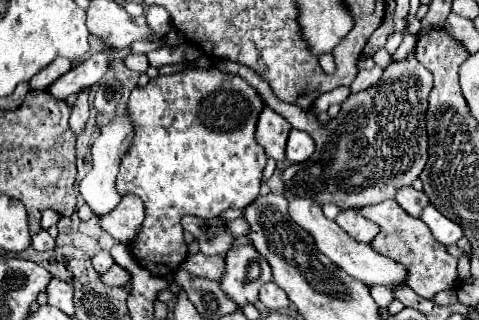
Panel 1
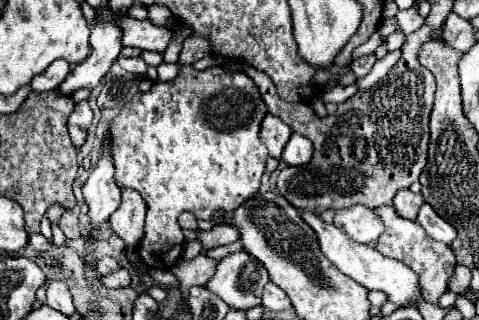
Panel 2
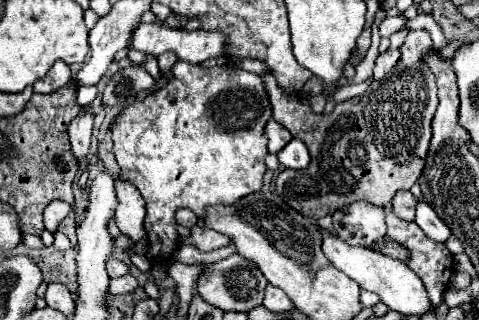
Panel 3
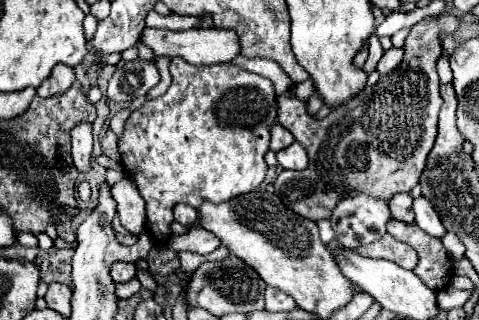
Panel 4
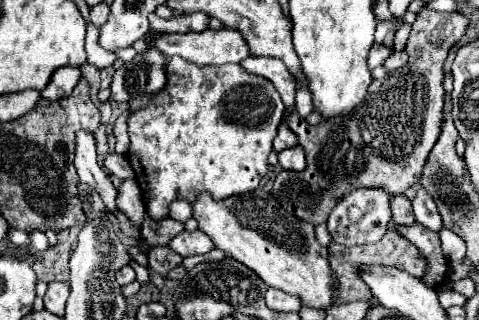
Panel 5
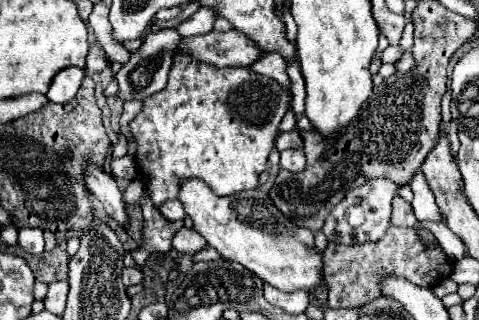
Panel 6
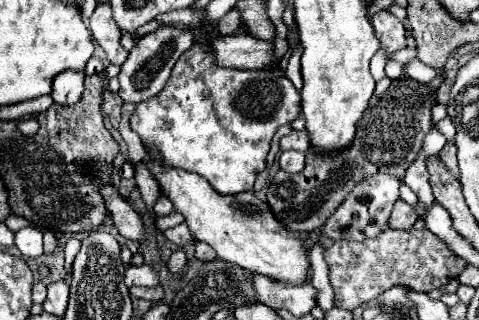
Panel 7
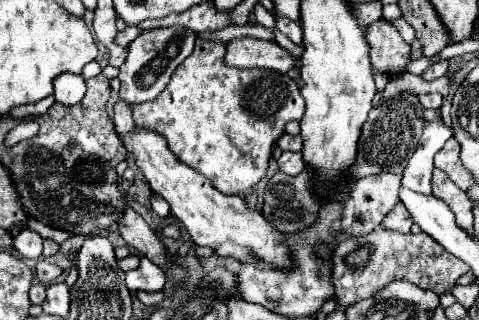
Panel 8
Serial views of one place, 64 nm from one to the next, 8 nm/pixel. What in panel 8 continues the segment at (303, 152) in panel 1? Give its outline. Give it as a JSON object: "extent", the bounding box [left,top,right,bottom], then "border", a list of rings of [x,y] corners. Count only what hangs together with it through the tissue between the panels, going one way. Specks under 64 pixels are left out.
{"extent":[278,152,304,176],"border":[[[282,152],[282,156],[278,158],[278,168],[280,168],[280,172],[284,172],[288,176],[298,176],[304,170],[302,154],[298,154],[298,152]]]}

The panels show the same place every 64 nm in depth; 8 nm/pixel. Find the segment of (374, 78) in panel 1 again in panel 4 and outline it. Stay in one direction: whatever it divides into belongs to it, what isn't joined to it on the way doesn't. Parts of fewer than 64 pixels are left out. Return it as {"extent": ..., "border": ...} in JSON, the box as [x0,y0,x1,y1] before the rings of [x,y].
{"extent":[376,48,404,74],"border":[[[390,48],[390,50],[386,50],[386,54],[382,56],[382,60],[378,62],[376,70],[378,70],[380,74],[388,74],[388,72],[392,72],[392,70],[402,62],[402,58],[404,58],[404,52],[402,52],[402,50]]]}

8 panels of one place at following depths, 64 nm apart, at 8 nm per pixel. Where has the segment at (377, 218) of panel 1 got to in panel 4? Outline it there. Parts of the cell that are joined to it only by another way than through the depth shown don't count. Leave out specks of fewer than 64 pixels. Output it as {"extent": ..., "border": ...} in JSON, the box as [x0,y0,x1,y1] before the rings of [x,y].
{"extent":[388,220,453,292],"border":[[[390,220],[388,222],[388,232],[410,244],[418,256],[420,256],[420,262],[416,266],[416,274],[422,278],[422,282],[432,288],[434,292],[442,290],[444,286],[447,286],[451,276],[453,275],[452,260],[448,258],[442,242],[438,238],[432,238],[428,236],[418,224],[404,224],[404,222],[398,222],[398,220]]]}

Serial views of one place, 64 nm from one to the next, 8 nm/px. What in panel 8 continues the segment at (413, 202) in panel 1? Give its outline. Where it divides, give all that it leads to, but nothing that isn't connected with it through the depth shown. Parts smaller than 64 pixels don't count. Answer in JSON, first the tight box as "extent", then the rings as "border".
{"extent":[382,202,412,234],"border":[[[398,202],[398,204],[388,212],[388,216],[386,216],[384,222],[382,222],[382,228],[386,228],[386,230],[398,230],[398,232],[402,232],[402,234],[410,232],[410,228],[412,228],[412,218],[408,216],[408,210],[404,208],[404,204]]]}

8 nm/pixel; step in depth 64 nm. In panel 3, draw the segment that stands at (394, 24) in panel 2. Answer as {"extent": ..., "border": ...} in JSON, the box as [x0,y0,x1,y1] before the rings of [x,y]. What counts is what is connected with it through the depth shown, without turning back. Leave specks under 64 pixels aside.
{"extent":[380,14,406,36],"border":[[[396,14],[396,16],[386,16],[384,18],[384,22],[380,24],[380,36],[392,36],[394,32],[398,32],[398,30],[402,30],[406,26],[406,20],[402,20],[402,16],[400,14]]]}

